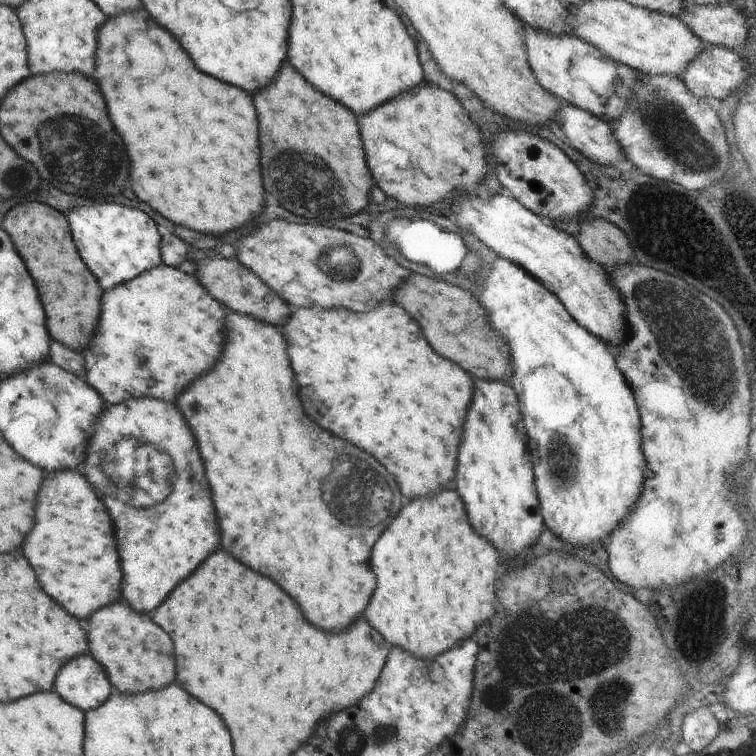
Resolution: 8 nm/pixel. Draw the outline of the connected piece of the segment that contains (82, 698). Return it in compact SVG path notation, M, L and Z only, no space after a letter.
M91 654L76 657L76 660L64 664L53 688L62 700L84 712L104 704L114 690L105 668Z

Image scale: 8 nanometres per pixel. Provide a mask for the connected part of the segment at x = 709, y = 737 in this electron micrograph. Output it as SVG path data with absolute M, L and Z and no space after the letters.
M715 705L694 709L681 724L681 740L694 752L704 750L720 732L720 723L714 717Z

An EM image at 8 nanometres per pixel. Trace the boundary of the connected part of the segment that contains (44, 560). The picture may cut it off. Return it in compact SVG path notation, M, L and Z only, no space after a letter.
M63 470L63 471L50 471L45 474L45 479L41 484L40 494L38 494L38 506L36 506L36 522L34 522L34 528L32 532L26 536L26 544L22 546L22 552L24 556L30 560L34 574L40 581L40 584L58 604L62 604L66 608L66 612L70 612L72 616L78 618L78 620L85 623L89 617L93 615L98 609L111 605L114 602L122 600L121 596L121 584L123 581L123 572L121 571L120 557L117 549L117 542L115 539L115 530L113 527L113 520L107 508L104 508L105 504L98 498L94 487L90 485L88 479L82 474L80 470Z

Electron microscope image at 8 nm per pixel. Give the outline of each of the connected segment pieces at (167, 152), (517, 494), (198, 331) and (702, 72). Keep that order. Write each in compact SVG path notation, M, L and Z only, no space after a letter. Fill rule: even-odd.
M140 8L133 13L122 13L117 17L107 18L107 21L100 27L98 36L97 51L95 54L95 71L91 78L97 82L100 90L102 90L102 94L104 94L104 98L106 98L106 106L108 106L108 116L110 116L114 128L118 130L118 134L122 136L124 144L128 146L128 154L130 154L130 180L132 180L132 188L134 188L136 198L148 204L150 208L153 208L158 214L162 214L164 218L171 220L174 224L186 226L186 228L196 230L196 232L200 232L200 234L212 234L213 236L226 234L226 232L232 232L232 230L236 230L236 228L242 228L242 226L248 224L250 220L258 218L258 216L262 214L262 210L264 210L264 188L262 188L262 178L260 178L258 116L256 116L256 108L254 108L254 104L252 104L250 94L246 94L244 90L240 90L240 88L236 88L236 86L224 84L224 82L220 82L220 80L216 80L216 78L212 78L212 76L202 74L200 70L196 70L194 62L190 60L190 56L186 54L186 50L178 44L178 40L172 38L170 32L166 32L164 28L160 28L158 23L152 20L150 13L144 8ZM144 30L146 30L146 34L148 34L148 38L150 38L152 42L156 42L158 46L162 46L162 52L164 52L164 56L166 56L166 70L168 70L168 76L170 76L170 80L166 80L166 82L170 82L170 84L162 84L162 86L160 86L160 84L156 84L156 86L154 86L154 84L148 84L148 90L152 90L152 92L150 92L150 96L146 96L146 98L144 98L144 96L134 96L132 90L140 90L140 88L134 88L136 84L126 84L126 82L124 82L124 80L130 80L130 78L128 78L130 62L128 62L128 56L126 56L126 52L124 52L126 40L128 40L130 34L134 34L134 32L144 33Z
M474 380L474 398L464 424L464 440L460 444L454 490L458 490L464 501L474 530L495 546L503 561L518 556L530 546L535 548L536 541L545 530L534 482L533 464L528 454L527 430L521 418L515 390L502 381Z
M162 263L104 292L99 323L92 340L81 352L85 360L84 380L102 395L108 406L132 397L150 397L176 404L180 392L220 360L228 313L228 308L217 301L198 278Z
M705 43L703 51L687 64L681 80L698 98L713 96L730 102L728 94L732 94L746 76L746 62L736 52Z

